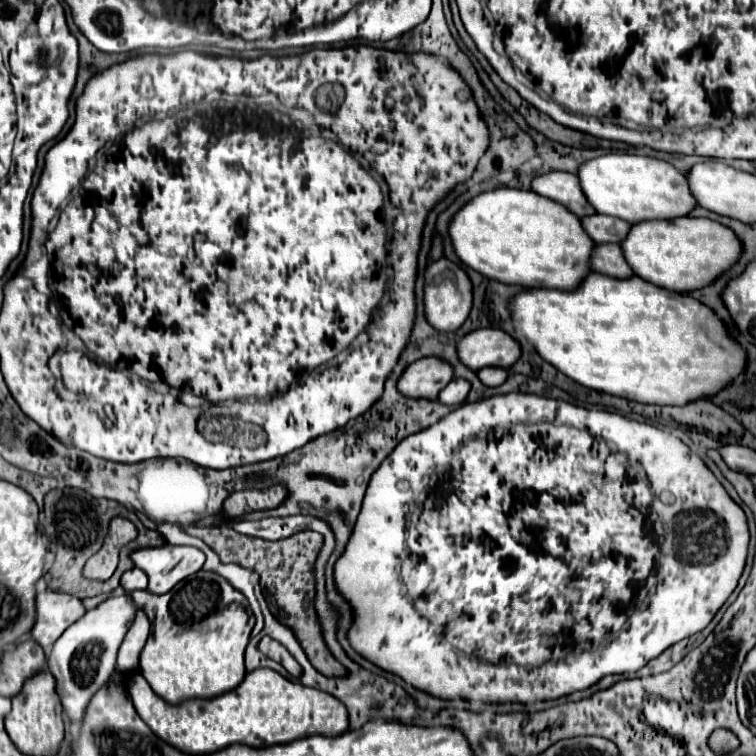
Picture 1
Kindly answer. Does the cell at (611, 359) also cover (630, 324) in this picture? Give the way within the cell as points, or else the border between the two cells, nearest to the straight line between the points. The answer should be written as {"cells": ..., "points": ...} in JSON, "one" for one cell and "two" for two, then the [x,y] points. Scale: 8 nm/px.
{"cells":"one","points":[[614,340]]}

